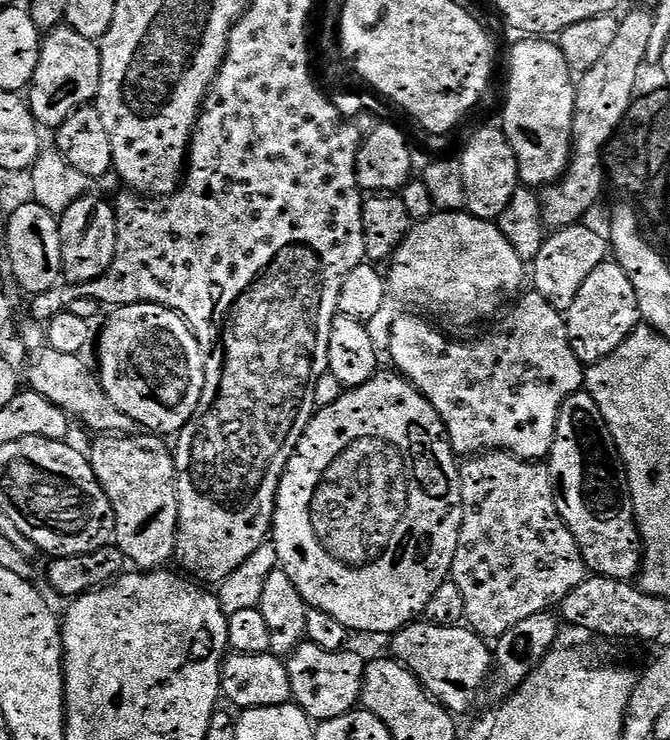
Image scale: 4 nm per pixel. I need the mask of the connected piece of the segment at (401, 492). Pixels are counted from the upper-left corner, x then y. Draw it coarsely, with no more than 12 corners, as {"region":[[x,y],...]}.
{"region":[[377,374],[313,415],[270,540],[309,608],[395,634],[449,579],[460,464]]}

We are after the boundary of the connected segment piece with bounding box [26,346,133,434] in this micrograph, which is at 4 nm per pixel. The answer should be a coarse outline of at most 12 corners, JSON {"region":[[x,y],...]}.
{"region":[[35,353],[29,389],[96,434],[132,420],[110,402],[83,355]]}

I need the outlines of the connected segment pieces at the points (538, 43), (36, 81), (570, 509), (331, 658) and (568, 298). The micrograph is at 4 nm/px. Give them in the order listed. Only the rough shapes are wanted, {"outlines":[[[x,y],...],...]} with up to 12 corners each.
{"outlines":[[[559,43],[508,56],[502,127],[525,185],[568,171],[576,84]],[[61,26],[43,37],[26,99],[56,130],[95,101],[99,43]],[[587,390],[562,402],[546,467],[585,569],[631,581],[640,528]],[[299,644],[292,700],[319,722],[353,711],[365,657]],[[577,222],[544,241],[530,276],[566,310],[610,244]]]}

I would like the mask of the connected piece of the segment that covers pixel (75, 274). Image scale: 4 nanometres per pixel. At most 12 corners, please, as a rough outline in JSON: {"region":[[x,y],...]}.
{"region":[[80,196],[59,213],[62,269],[99,281],[116,253],[116,209]]}

